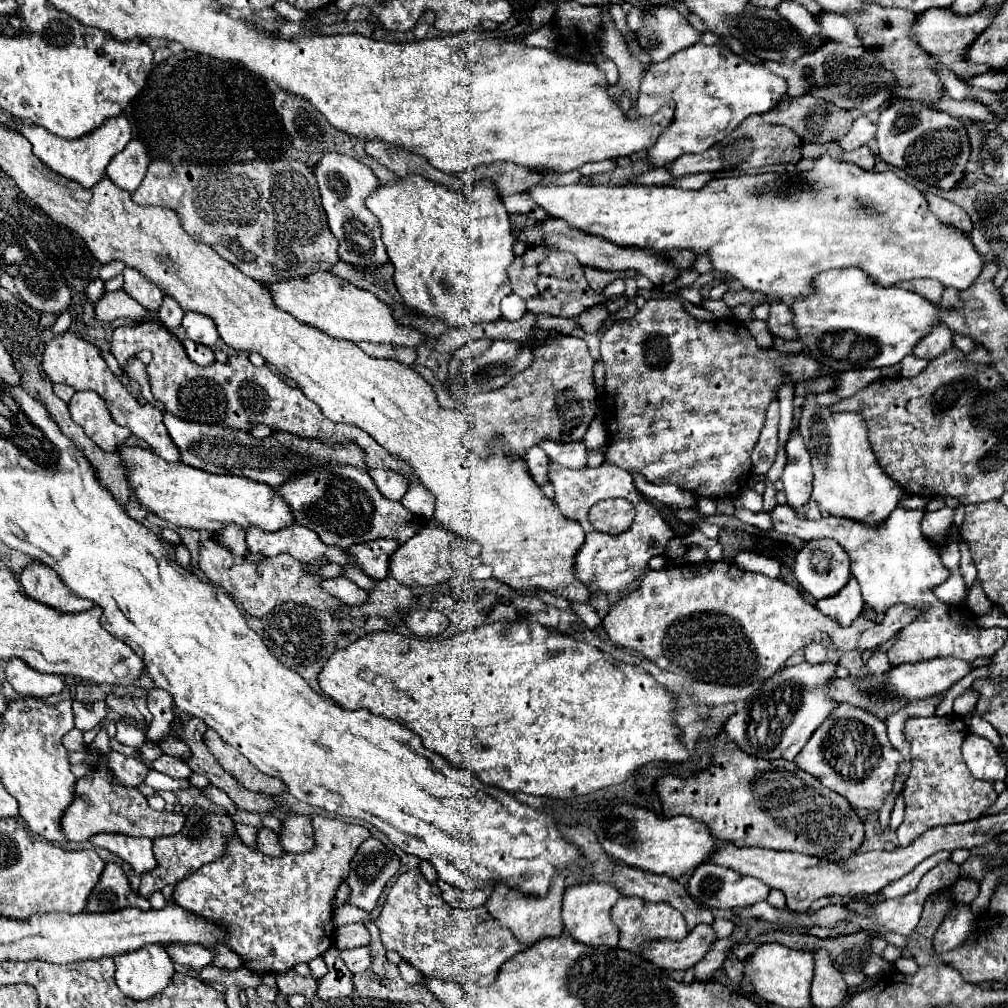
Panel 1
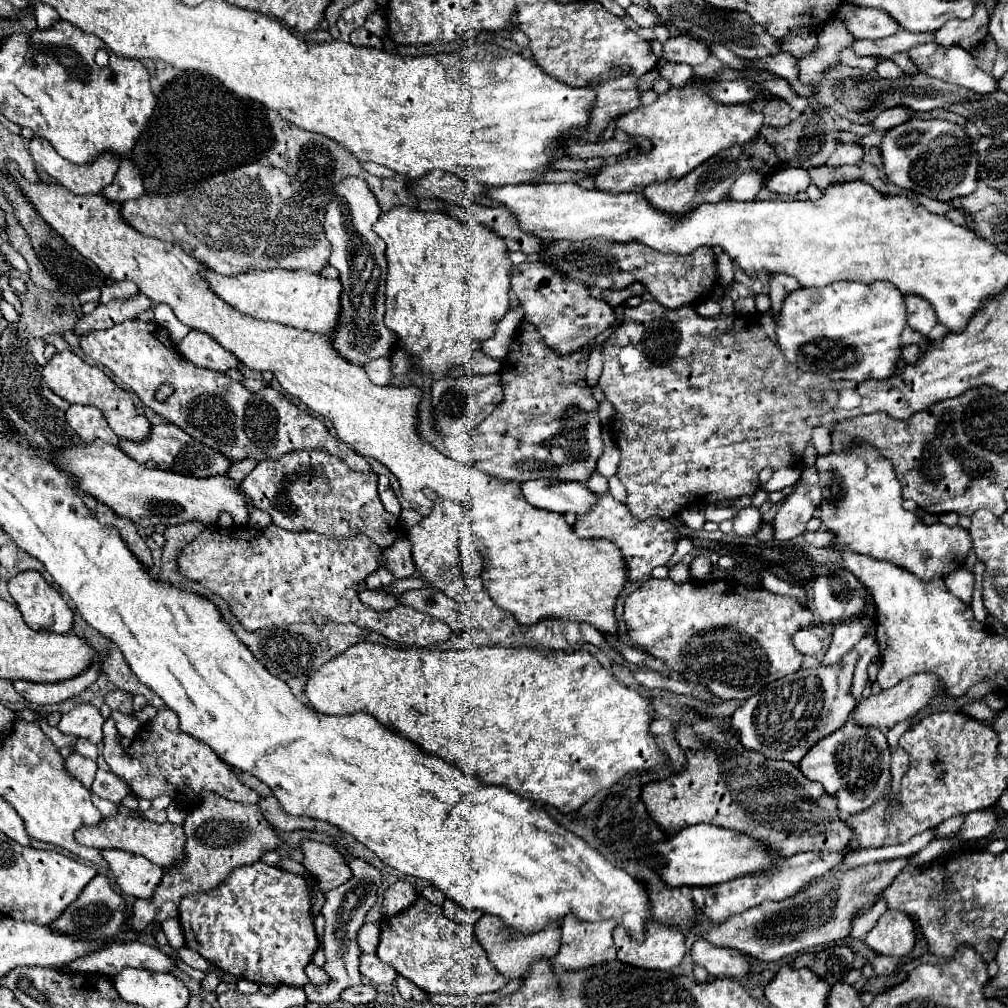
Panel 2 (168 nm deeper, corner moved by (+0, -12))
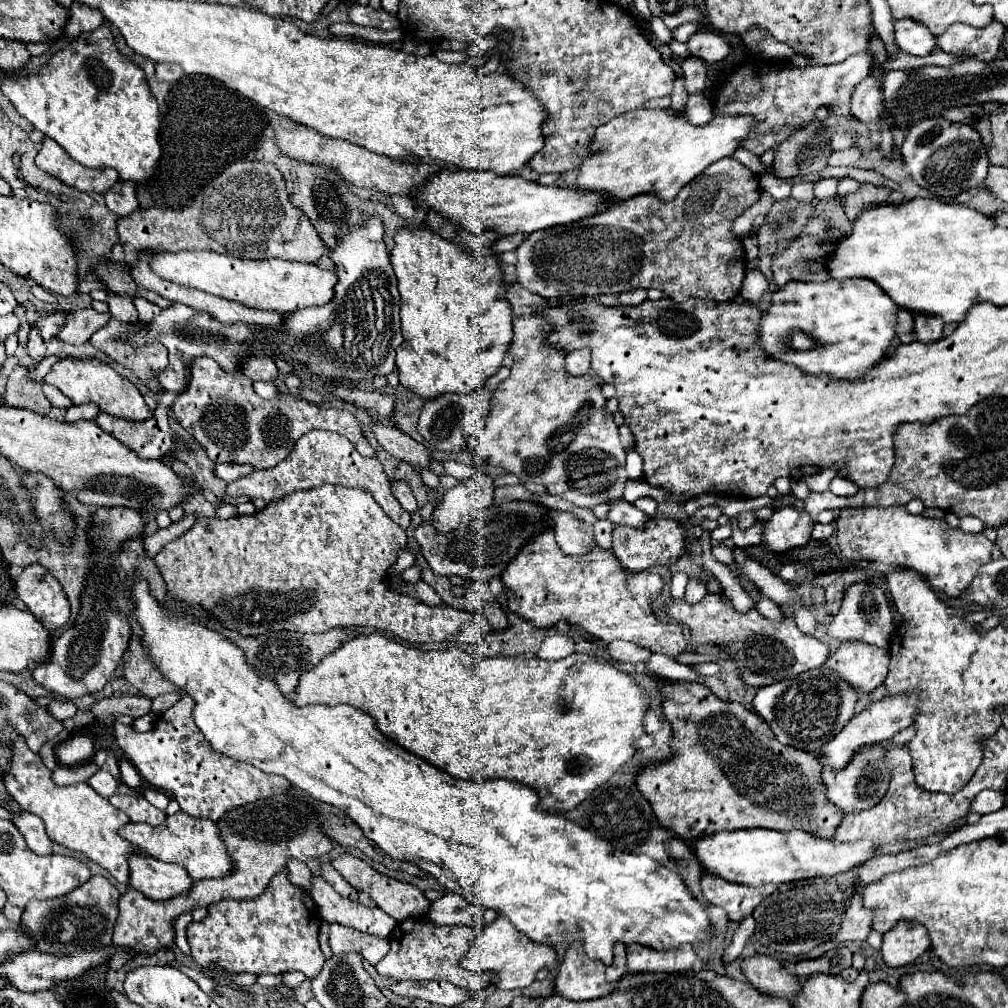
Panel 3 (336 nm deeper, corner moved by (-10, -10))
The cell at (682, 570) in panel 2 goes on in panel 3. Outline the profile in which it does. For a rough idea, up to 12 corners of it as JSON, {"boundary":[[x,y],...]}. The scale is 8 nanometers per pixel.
{"boundary":[[691,578],[685,590],[689,604],[707,594],[705,584]]}

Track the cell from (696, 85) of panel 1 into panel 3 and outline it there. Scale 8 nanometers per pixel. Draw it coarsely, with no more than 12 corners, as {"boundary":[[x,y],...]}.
{"boundary":[[645,110],[599,126],[577,188],[673,200],[753,116]]}

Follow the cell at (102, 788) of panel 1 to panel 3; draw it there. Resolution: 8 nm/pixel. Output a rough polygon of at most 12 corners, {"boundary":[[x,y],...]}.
{"boundary":[[185,812],[125,824],[135,848],[193,880],[231,872],[215,822]]}

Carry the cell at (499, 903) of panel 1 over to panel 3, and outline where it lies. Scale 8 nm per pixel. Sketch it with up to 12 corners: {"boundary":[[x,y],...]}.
{"boundary":[[499,914],[463,968],[497,972],[505,990],[557,968],[557,952],[515,932]]}

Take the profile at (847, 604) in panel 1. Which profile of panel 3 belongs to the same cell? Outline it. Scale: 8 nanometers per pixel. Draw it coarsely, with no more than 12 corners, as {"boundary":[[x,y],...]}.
{"boundary":[[843,642],[827,666],[867,694],[885,682],[889,652]]}

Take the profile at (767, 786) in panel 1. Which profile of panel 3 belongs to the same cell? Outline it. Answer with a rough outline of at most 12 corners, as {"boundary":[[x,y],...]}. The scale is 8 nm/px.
{"boundary":[[699,682],[663,686],[675,758],[637,788],[681,840],[843,812],[815,754]]}

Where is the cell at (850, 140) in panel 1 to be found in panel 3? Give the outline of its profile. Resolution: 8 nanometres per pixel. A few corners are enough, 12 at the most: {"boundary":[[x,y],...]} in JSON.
{"boundary":[[857,146],[833,152],[829,166],[855,166],[861,158]]}

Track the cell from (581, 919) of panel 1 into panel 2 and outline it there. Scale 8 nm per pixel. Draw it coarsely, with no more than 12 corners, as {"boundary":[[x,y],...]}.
{"boundary":[[611,920],[561,924],[555,974],[616,960]]}

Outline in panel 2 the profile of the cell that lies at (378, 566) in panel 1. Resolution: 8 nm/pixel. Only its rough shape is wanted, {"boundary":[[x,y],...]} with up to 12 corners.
{"boundary":[[409,538],[383,552],[385,568],[395,578],[417,576]]}

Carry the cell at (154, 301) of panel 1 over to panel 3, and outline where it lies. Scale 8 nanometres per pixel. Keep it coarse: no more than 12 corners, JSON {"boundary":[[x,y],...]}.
{"boundary":[[93,308],[67,314],[59,338],[81,346],[111,320]]}

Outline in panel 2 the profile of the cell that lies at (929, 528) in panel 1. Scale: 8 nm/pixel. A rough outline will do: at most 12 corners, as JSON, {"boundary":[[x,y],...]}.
{"boundary":[[873,446],[817,456],[831,550],[923,582],[963,566],[969,532],[903,510]]}

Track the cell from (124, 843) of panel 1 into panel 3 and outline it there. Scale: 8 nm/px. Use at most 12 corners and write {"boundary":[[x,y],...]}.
{"boundary":[[129,856],[129,886],[151,900],[191,888],[187,870]]}

